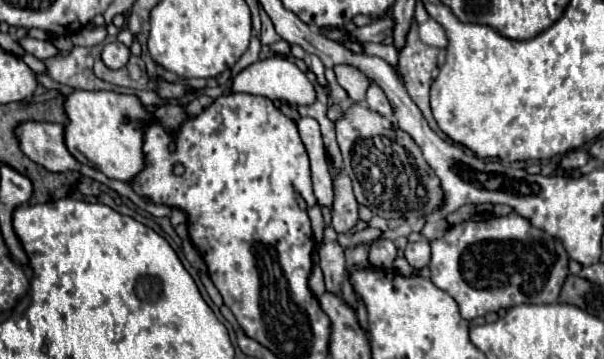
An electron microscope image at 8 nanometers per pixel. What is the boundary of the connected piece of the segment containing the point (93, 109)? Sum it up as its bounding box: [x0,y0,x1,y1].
[65,90,153,184]

